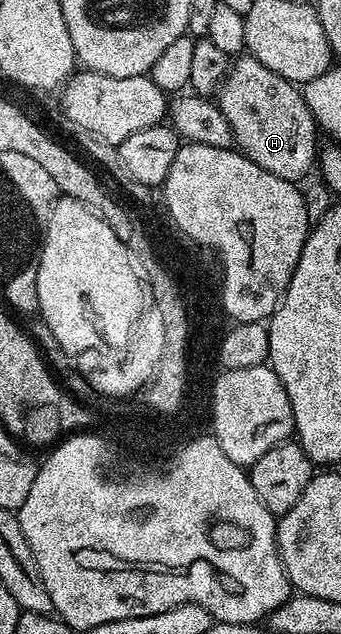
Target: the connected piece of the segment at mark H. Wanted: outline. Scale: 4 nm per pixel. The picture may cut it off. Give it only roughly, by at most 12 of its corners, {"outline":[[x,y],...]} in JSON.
{"outline":[[243,54],[217,89],[238,151],[306,181],[317,125],[302,91]]}

